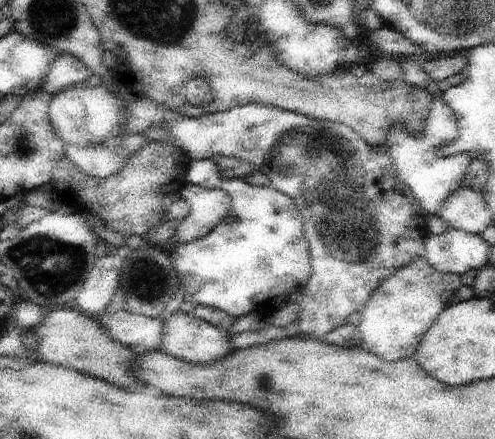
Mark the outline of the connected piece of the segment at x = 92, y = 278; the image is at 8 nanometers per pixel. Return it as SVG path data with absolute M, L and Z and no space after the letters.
M117 257L97 258L84 285L73 303L75 308L88 315L102 315L120 287L120 267Z

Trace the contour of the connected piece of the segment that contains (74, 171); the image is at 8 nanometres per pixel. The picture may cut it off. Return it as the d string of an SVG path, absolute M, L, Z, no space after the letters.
M150 138L148 144L144 144L136 154L132 154L120 172L110 176L110 178L96 178L86 174L82 168L78 168L67 155L60 158L58 166L52 172L52 180L50 180L50 188L52 188L52 196L58 202L71 206L77 212L87 212L104 220L103 226L112 228L124 239L130 238L132 234L136 234L145 238L152 230L160 226L165 219L166 210L161 205L163 199L170 193L178 193L187 183L187 174L189 170L190 160L188 156L179 147L176 148L170 142L162 142Z

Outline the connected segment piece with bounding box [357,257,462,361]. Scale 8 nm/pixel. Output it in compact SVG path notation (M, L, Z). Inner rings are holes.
M425 257L414 258L410 264L386 278L366 302L361 313L362 322L357 326L362 347L386 361L413 357L426 332L450 306L451 299L461 285L460 275L438 272Z

